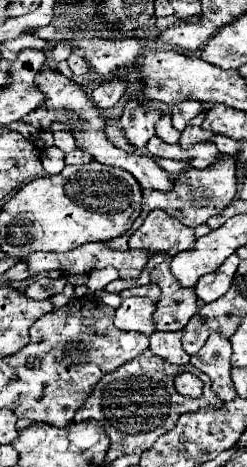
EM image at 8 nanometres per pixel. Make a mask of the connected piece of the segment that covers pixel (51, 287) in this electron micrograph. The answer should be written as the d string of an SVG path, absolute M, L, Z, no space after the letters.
M43 276L43 278L35 280L33 284L29 284L23 292L31 300L47 300L53 294L59 294L65 288L65 284L67 284L67 278L63 278L63 276L61 278L47 278L47 276Z

